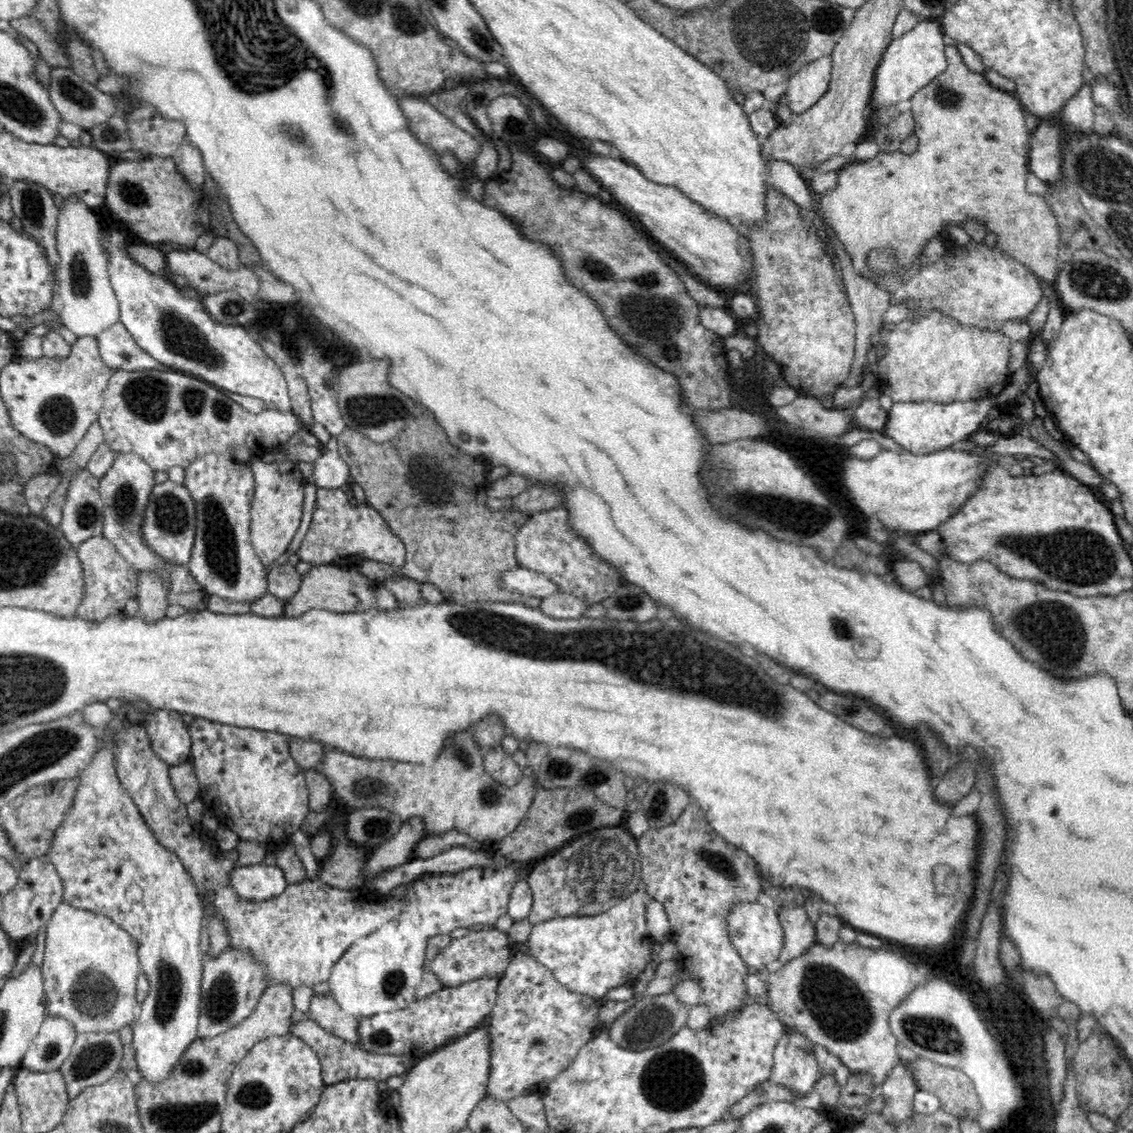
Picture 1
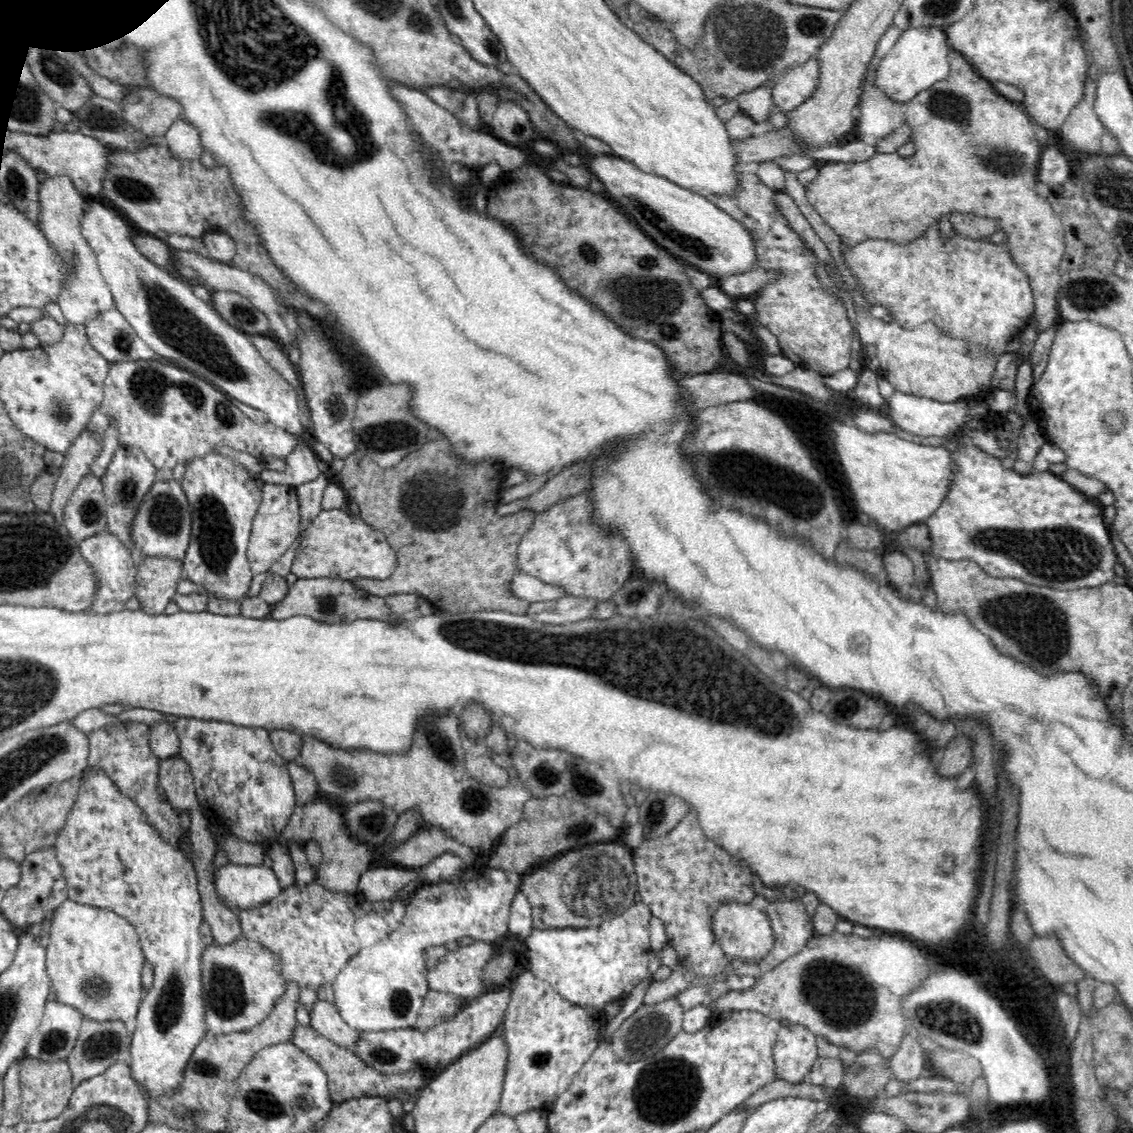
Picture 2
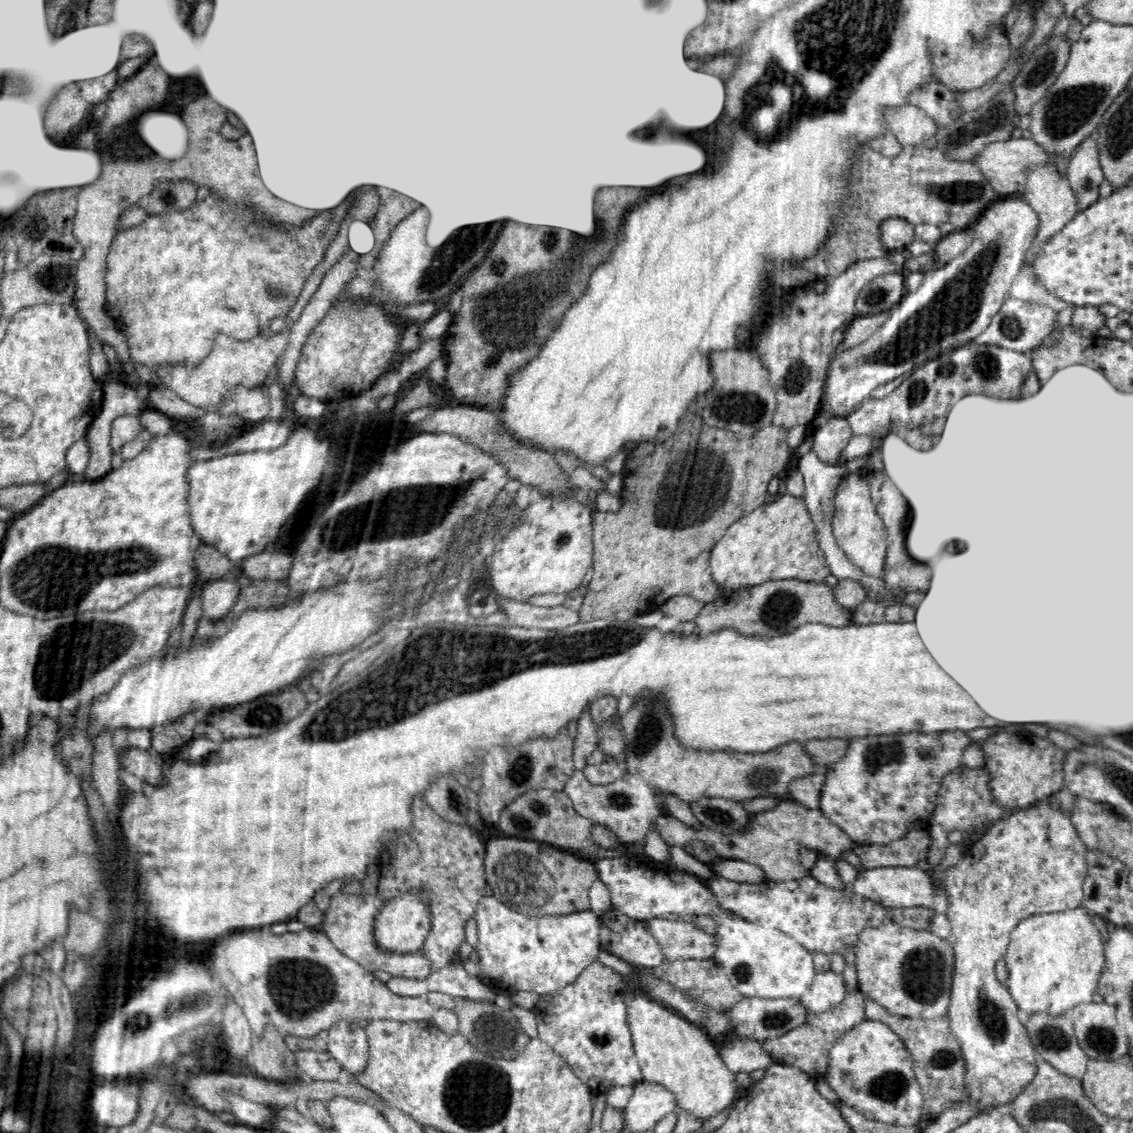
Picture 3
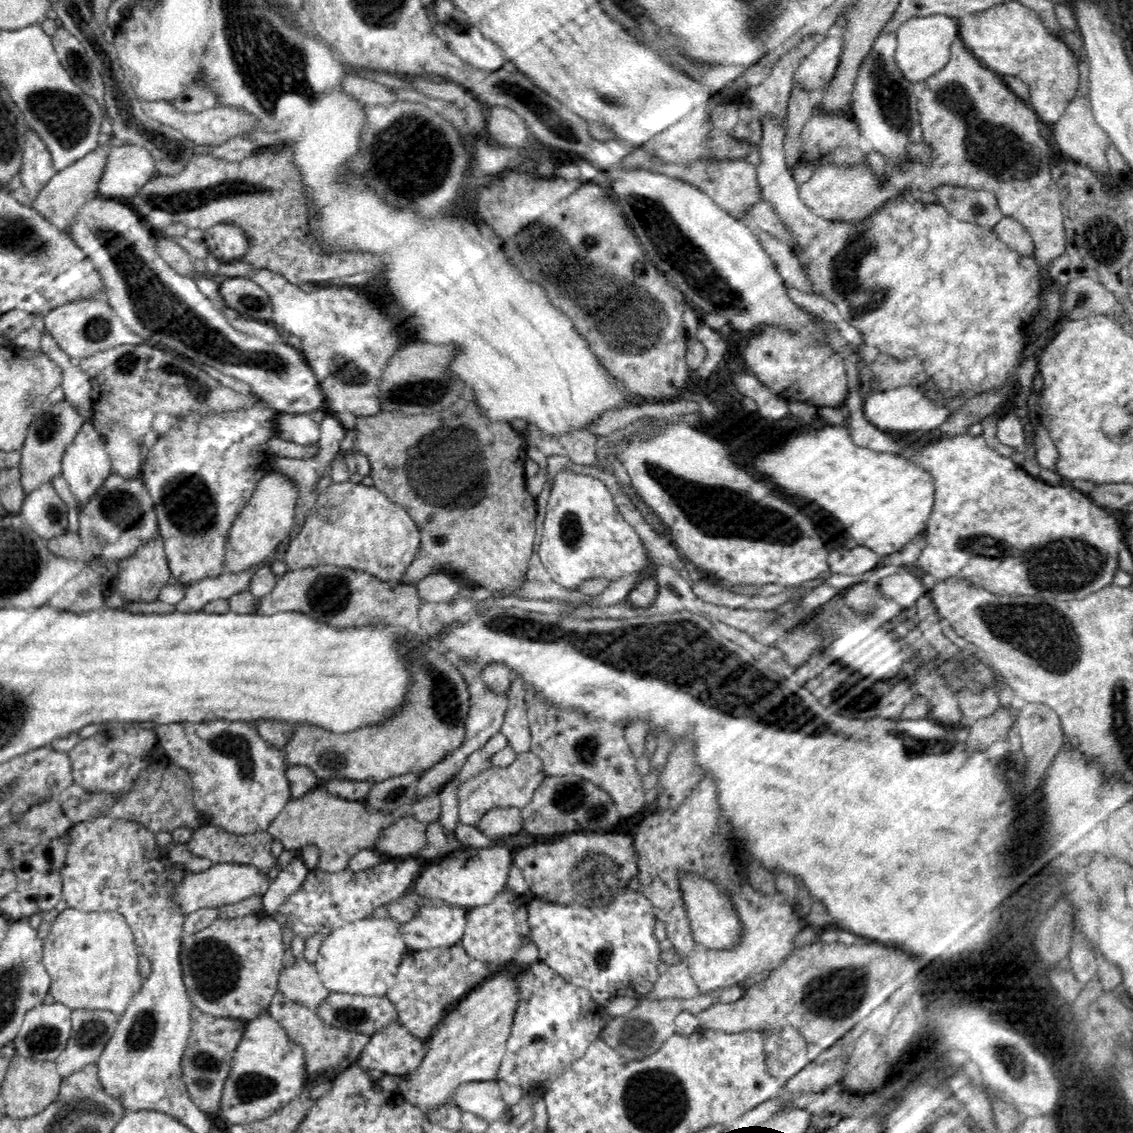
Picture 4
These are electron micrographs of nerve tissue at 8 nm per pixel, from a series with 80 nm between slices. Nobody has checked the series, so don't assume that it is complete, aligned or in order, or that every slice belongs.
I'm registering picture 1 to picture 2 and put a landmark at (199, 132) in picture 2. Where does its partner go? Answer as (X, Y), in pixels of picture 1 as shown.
(205, 145)

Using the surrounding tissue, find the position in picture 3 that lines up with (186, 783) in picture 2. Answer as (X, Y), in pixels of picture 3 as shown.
(947, 795)

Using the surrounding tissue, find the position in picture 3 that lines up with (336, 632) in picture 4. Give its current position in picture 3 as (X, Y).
(769, 650)

